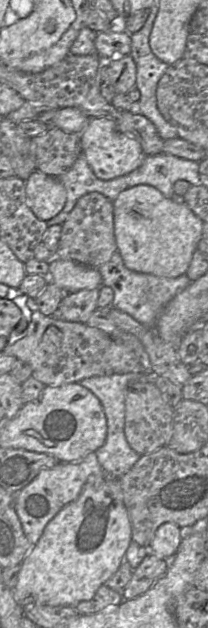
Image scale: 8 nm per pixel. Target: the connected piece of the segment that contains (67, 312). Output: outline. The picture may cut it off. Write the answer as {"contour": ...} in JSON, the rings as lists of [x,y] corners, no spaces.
{"contour":[[[83,289],[64,294],[59,307],[53,316],[68,322],[86,323],[98,308],[99,289]]]}

